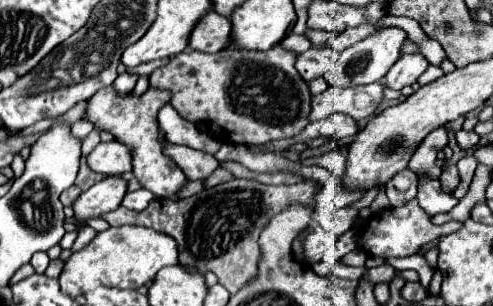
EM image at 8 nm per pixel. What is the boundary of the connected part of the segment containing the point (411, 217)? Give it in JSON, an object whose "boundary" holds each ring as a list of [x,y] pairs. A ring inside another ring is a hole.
{"boundary":[[[416,200],[400,206],[400,208],[388,208],[382,214],[374,214],[364,232],[362,232],[362,248],[370,254],[370,256],[382,256],[382,258],[404,258],[404,256],[412,256],[416,254],[424,244],[432,242],[434,238],[446,236],[450,232],[456,232],[462,228],[462,222],[450,220],[442,226],[432,224],[430,216],[418,206]]]}

